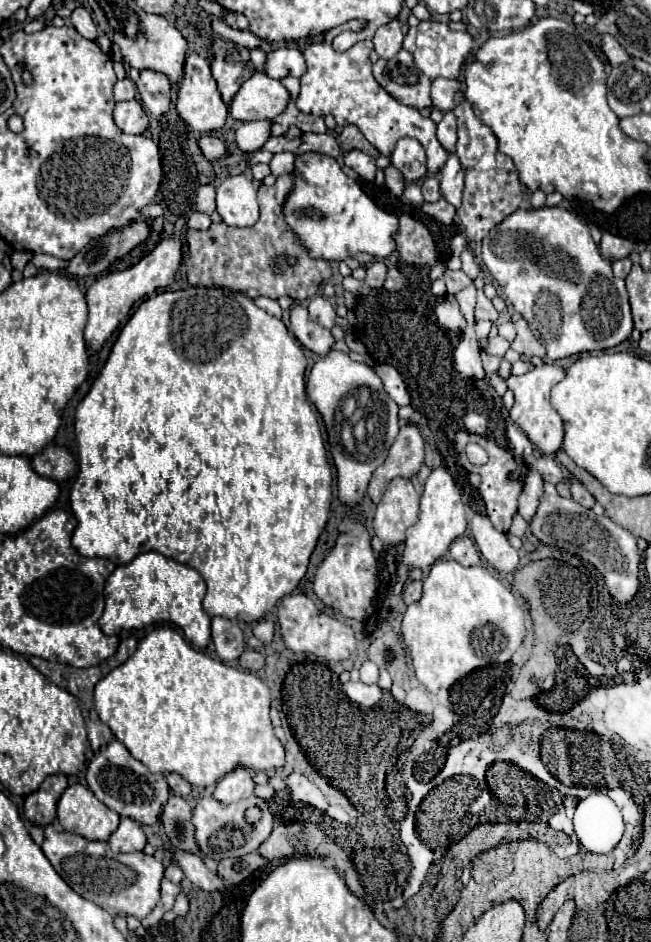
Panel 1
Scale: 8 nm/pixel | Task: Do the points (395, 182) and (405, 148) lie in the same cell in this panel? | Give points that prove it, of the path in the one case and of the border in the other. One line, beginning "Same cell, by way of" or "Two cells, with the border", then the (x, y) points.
Two cells, with the border (391, 164), (394, 165), (394, 167), (397, 167), (404, 174), (407, 183)

